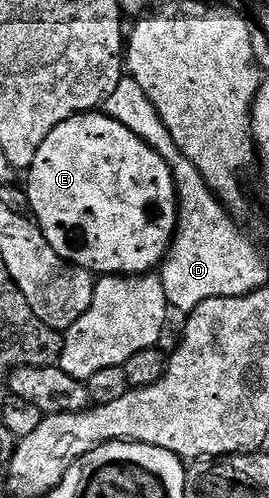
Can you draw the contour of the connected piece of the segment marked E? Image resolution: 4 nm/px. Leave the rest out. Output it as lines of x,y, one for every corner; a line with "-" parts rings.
104,112
75,114
68,118
67,121
59,124
49,133
47,140
43,140
43,144
39,144
39,152
35,152
35,160
29,165
27,177
29,177
27,193
32,217
41,227
47,244
51,244
51,248
55,248
57,255
64,258
66,263
81,266
94,275
104,276
106,274
147,274
156,271
165,261
165,253
168,252
169,246
173,242
173,233
177,230
177,208
179,205
177,185
167,160
163,160
163,156
159,156
159,152
155,152
155,148
151,148
135,132
131,132
131,128
119,124
119,120
110,118

